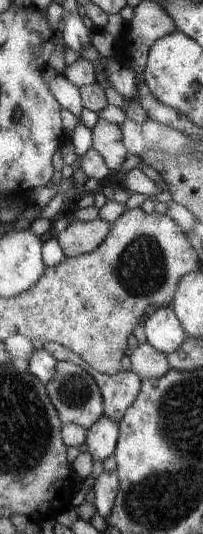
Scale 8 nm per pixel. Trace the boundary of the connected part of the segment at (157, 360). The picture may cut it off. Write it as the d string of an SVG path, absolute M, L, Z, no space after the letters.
M147 342L138 344L129 357L130 370L140 379L159 378L170 369L166 354L155 350Z

